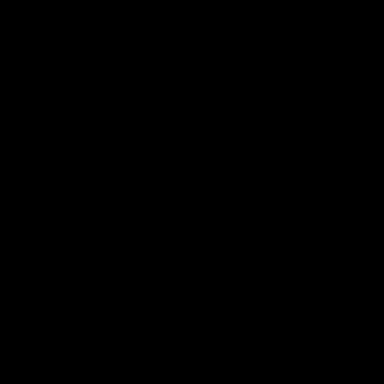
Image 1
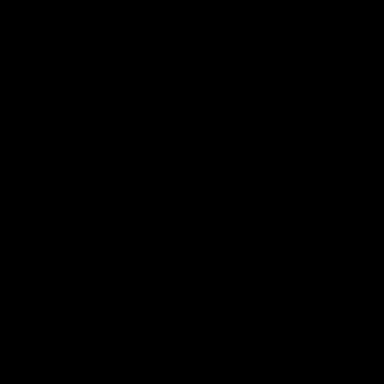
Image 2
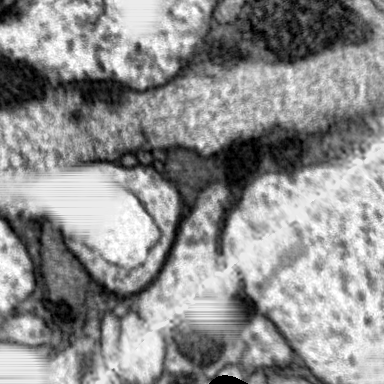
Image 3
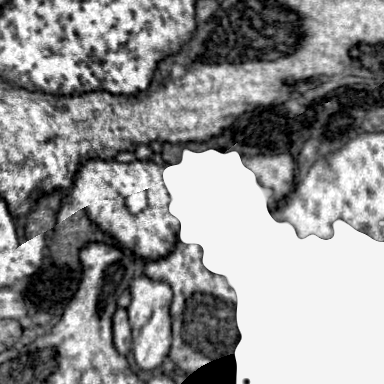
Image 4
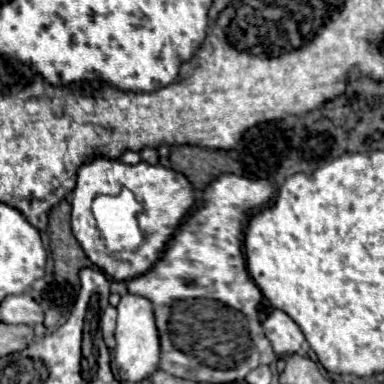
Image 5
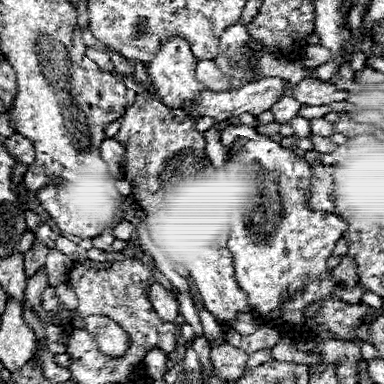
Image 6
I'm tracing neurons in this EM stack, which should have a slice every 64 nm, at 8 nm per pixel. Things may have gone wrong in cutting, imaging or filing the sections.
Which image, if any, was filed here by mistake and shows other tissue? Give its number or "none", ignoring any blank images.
6

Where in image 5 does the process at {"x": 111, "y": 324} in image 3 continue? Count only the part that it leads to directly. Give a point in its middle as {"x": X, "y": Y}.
{"x": 109, "y": 323}

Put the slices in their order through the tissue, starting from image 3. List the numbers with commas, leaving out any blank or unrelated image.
3, 5, 4

